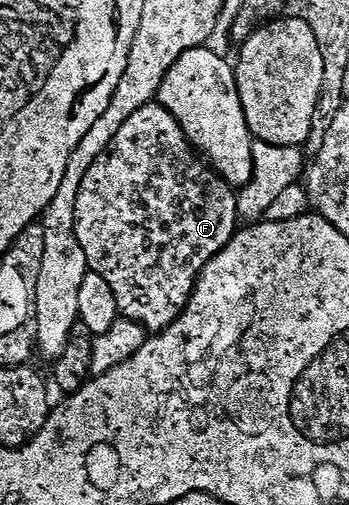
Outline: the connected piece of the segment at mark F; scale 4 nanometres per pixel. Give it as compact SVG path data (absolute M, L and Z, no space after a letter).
M157 102L147 103L127 117L107 151L94 159L84 173L85 177L79 186L79 194L75 202L75 234L79 238L79 246L83 246L83 254L87 254L89 270L99 274L99 278L106 280L107 286L111 286L111 294L115 294L118 313L124 319L134 320L142 328L156 334L177 320L193 293L193 285L197 283L201 271L233 241L233 234L239 228L239 223L237 224L239 200L235 195L234 185L228 184L225 179L218 176L216 171L198 155L185 137L185 132L179 126L177 119Z

